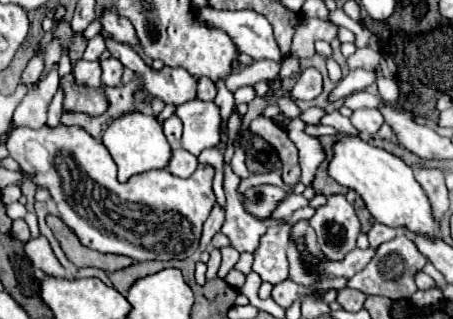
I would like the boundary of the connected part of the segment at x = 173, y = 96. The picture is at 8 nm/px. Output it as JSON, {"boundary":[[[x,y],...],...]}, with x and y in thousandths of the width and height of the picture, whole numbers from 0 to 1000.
{"boundary":[[[236,122],[236,154],[249,179],[258,179],[280,216],[298,223],[298,235],[316,254],[320,279],[342,304],[355,310],[364,329],[400,329],[413,317],[426,317],[435,304],[435,241],[413,229],[400,210],[360,210],[355,223],[342,223],[329,210],[302,166],[254,122]]]}

